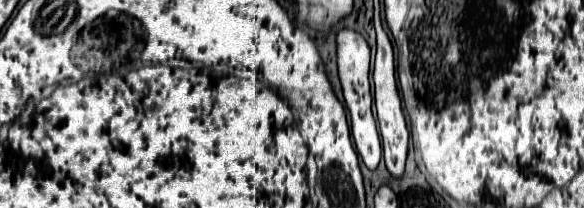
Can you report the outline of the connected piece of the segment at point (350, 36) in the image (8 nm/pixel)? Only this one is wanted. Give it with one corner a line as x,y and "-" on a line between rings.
341,30
337,32
337,66
339,66
339,80
343,86
343,96
347,110
351,114
351,132
355,140
355,148
363,158
369,170
375,170
381,160
381,140
377,132
377,124
373,118
373,97
371,84
369,84
369,62
371,62
371,48
367,40
355,30

